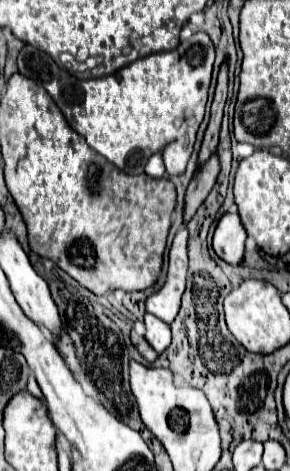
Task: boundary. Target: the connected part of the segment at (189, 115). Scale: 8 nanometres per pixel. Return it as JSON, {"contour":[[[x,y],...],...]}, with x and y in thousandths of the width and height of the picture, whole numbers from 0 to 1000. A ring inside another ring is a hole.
{"contour":[[[672,68],[652,85],[624,89],[617,102],[603,106],[514,115],[500,123],[479,123],[472,132],[452,132],[445,140],[417,144],[397,157],[314,166],[314,170],[266,170],[252,157],[203,144],[148,106],[128,106],[100,93],[72,102],[59,119],[59,140],[79,161],[107,166],[114,174],[128,174],[169,195],[169,204],[190,212],[203,234],[224,242],[238,268],[259,280],[272,280],[328,323],[362,331],[410,361],[438,369],[493,369],[507,340],[528,327],[555,323],[576,369],[610,374],[638,365],[645,340],[666,323],[672,285],[707,242],[734,127],[741,127],[741,106],[734,106],[728,81],[707,68]]]}

